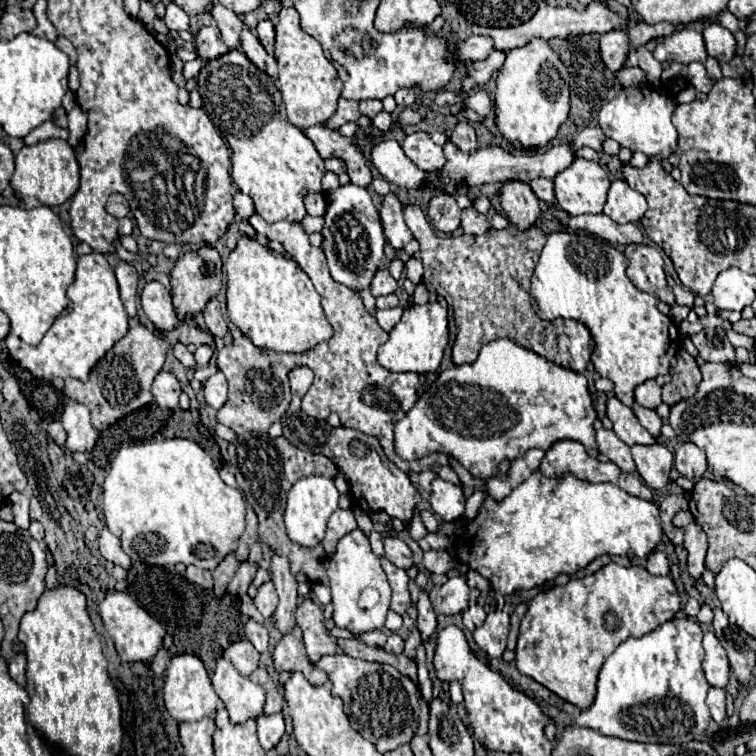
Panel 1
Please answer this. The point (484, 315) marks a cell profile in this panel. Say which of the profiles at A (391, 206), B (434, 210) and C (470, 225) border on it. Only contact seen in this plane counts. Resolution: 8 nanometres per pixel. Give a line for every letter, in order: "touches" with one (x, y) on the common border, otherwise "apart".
A: touches (405, 222)
B: touches (436, 230)
C: touches (475, 234)

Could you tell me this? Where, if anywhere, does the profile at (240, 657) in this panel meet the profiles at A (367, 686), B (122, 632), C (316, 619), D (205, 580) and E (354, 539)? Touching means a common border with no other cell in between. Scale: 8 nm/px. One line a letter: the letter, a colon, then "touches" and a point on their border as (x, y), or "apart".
A: apart
B: apart
C: apart
D: apart
E: apart

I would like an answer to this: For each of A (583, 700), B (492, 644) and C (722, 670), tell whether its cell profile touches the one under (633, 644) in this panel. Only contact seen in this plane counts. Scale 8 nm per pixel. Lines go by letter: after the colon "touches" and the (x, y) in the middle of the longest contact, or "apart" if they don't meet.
A: touches (615, 649)
B: apart
C: touches (703, 658)

